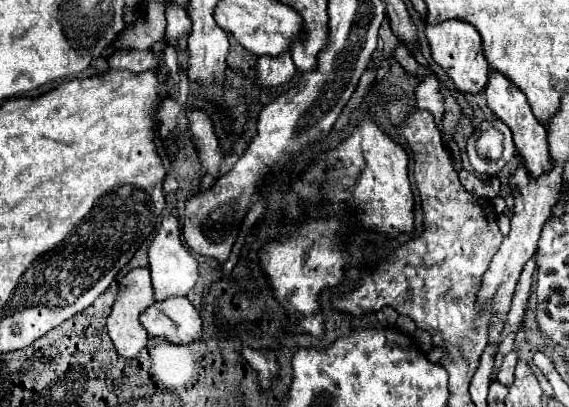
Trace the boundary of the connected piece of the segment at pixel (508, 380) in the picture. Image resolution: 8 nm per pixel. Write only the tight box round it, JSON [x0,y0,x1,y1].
[496,352,518,386]

